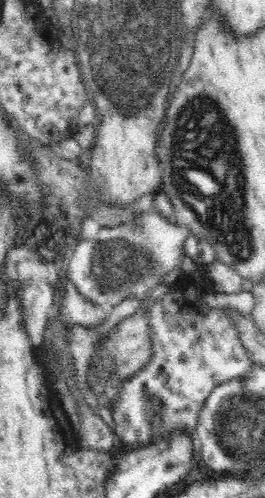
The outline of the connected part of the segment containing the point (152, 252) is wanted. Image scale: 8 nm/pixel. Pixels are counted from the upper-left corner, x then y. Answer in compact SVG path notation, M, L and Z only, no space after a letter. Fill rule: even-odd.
M146 210L141 217L141 228L145 233L105 226L90 239L78 238L77 245L70 246L64 261L65 272L77 289L97 304L115 306L127 297L127 293L134 293L142 299L150 288L161 283L157 272L174 273L179 270L184 255L183 245L191 233L173 221Z

